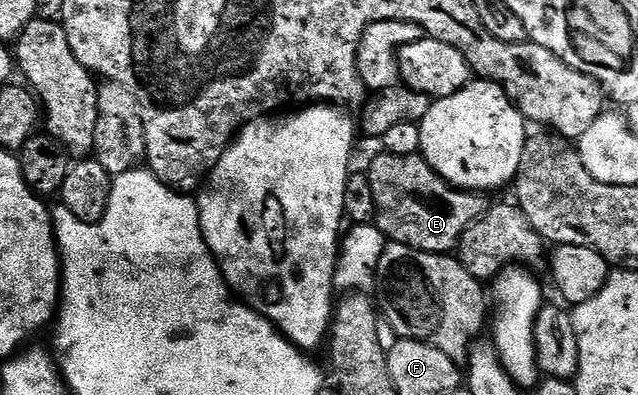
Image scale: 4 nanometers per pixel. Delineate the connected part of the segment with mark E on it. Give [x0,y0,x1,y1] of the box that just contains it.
[367,153,487,255]

